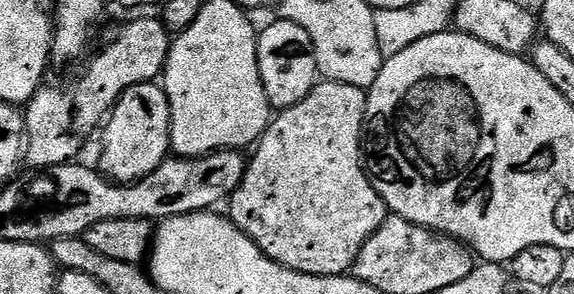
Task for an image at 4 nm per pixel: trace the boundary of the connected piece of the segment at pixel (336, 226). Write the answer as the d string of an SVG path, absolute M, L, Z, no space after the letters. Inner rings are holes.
M320 81L313 87L312 92L298 105L287 107L279 112L269 122L267 129L260 136L247 160L244 168L244 176L238 185L238 189L232 194L230 206L230 218L241 231L246 232L258 246L270 256L275 263L280 263L283 267L294 269L298 273L307 275L347 275L355 268L358 253L362 253L362 245L370 241L372 234L379 229L388 218L390 212L385 207L380 194L372 187L372 181L368 178L368 173L362 158L362 136L364 134L364 114L368 104L368 92L365 88L354 85L340 84L334 82Z

